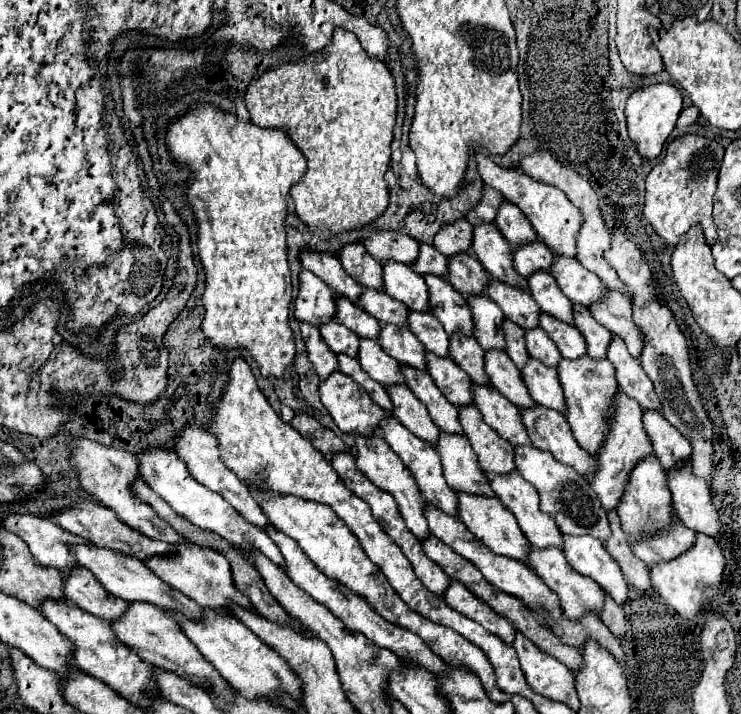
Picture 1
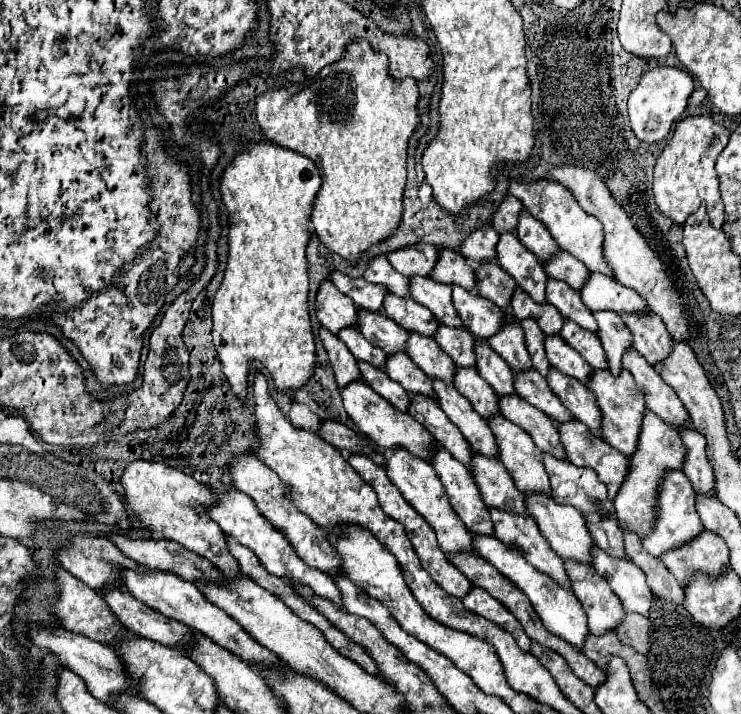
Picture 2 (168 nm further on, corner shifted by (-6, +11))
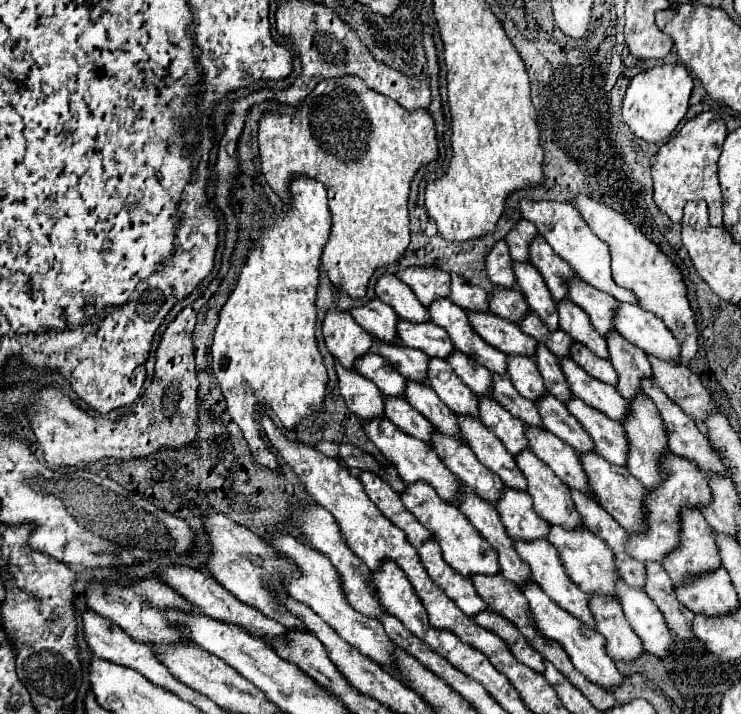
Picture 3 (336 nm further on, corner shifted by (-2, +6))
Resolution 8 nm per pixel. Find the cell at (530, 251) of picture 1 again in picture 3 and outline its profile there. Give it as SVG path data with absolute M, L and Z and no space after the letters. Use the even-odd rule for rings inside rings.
M571 278L567 282L567 294L569 294L569 300L579 304L589 314L591 324L597 328L597 332L601 336L605 336L609 330L613 330L611 316L613 316L613 308L617 306L615 298L589 286L587 282L583 282L579 278Z

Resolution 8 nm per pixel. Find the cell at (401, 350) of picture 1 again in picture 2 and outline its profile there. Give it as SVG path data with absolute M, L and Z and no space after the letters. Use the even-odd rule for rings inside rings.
M419 333L409 335L409 349L407 355L413 359L413 363L419 365L421 371L425 371L431 379L441 379L447 385L453 385L455 377L455 365L449 361L449 355L437 345L435 339L421 337Z

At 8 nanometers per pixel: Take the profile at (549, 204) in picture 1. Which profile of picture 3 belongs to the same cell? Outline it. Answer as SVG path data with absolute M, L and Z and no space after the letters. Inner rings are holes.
M521 200L519 202L521 214L525 220L533 222L537 226L537 232L547 240L547 244L575 270L575 274L589 282L591 286L595 286L601 292L607 292L609 296L613 296L619 302L637 302L633 292L629 292L627 288L621 288L613 282L611 276L611 266L609 266L609 248L605 246L605 242L601 242L601 238L597 238L589 226L585 224L585 220L579 216L579 212L569 204L569 202L551 202L551 200Z

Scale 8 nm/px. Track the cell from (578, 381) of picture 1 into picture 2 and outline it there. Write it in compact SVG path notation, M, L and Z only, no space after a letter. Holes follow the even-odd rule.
M623 369L619 377L613 377L609 371L593 371L593 377L589 379L587 387L597 397L599 409L603 413L603 429L601 429L603 439L623 455L631 457L637 449L637 439L641 433L645 409L647 409L643 393L637 389L633 375L627 369Z

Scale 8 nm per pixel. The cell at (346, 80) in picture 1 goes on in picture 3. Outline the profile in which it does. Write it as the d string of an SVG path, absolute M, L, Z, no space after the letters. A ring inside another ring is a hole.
M341 76L319 82L293 114L263 114L259 120L257 140L263 176L275 194L285 198L293 176L309 176L325 184L329 192L331 232L321 264L335 286L353 298L361 298L375 268L399 260L409 244L409 186L419 166L437 158L433 118L427 110L405 110L395 100L367 88L357 76Z

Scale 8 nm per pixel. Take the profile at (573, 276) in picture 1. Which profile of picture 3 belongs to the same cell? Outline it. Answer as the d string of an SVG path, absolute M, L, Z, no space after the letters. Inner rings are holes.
M619 302L613 314L615 330L645 350L647 354L659 356L663 360L677 360L679 362L679 348L673 334L667 326L657 318L653 312L645 312L637 304Z

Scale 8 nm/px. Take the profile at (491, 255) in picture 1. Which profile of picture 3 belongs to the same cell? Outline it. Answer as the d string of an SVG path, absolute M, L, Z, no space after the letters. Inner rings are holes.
M513 262L513 274L515 274L517 286L527 298L529 308L549 326L549 330L555 330L557 310L541 274L529 262Z

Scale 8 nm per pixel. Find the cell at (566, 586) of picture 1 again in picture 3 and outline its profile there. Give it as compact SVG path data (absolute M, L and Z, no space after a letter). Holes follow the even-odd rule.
M593 594L589 610L595 618L595 630L605 636L605 650L613 660L635 660L641 654L641 638L629 626L621 604L613 596Z

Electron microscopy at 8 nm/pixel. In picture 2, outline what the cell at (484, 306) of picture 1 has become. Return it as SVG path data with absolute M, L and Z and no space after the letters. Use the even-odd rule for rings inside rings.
M517 321L509 323L507 329L501 329L501 333L493 335L487 343L509 363L511 369L517 371L531 369L531 357L525 347L525 335Z

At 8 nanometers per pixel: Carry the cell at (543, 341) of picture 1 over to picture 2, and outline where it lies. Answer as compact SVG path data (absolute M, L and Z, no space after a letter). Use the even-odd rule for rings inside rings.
M547 337L545 339L545 351L547 351L549 363L555 369L565 373L567 377L581 381L583 385L589 383L589 377L593 375L591 365L573 347L569 347L561 337Z

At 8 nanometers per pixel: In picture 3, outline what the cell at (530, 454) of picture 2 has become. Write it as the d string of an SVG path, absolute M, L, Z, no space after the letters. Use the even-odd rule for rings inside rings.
M529 448L521 450L521 454L515 456L515 462L527 478L527 494L533 498L533 510L545 518L545 522L563 528L581 524L567 484L557 480L557 474L553 474L545 462L541 462Z

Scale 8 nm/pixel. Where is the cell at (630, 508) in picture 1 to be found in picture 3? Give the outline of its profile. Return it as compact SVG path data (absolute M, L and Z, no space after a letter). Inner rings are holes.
M683 506L679 512L679 526L681 526L679 528L679 538L681 538L679 546L661 560L663 568L671 576L673 584L679 584L689 574L701 574L701 572L709 572L709 570L715 570L717 566L721 566L721 558L719 558L719 552L717 552L717 546L713 540L713 530L697 508Z

